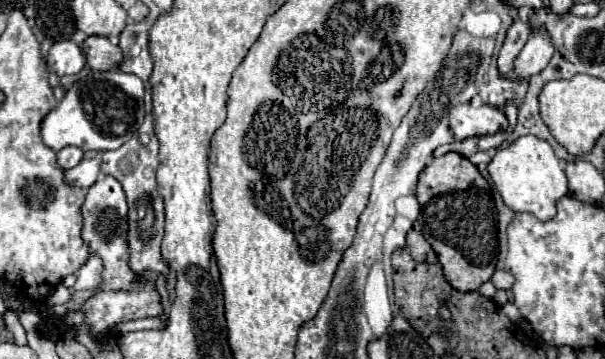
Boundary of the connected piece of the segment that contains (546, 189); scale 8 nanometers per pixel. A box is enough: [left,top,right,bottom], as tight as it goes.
[488,135,568,221]

